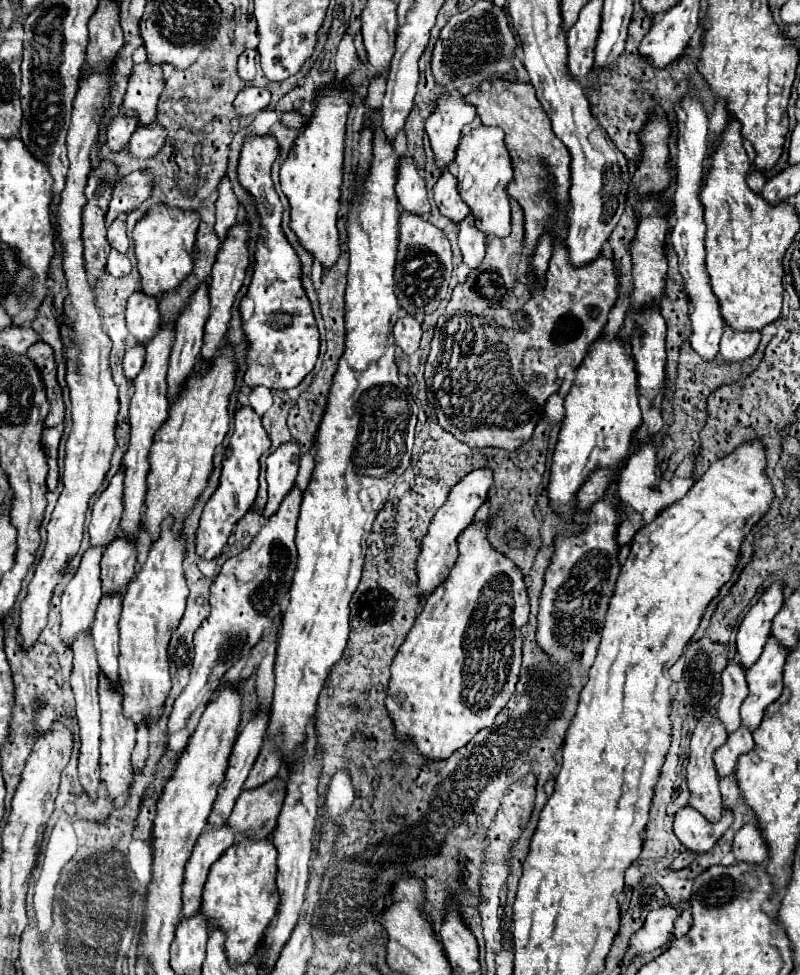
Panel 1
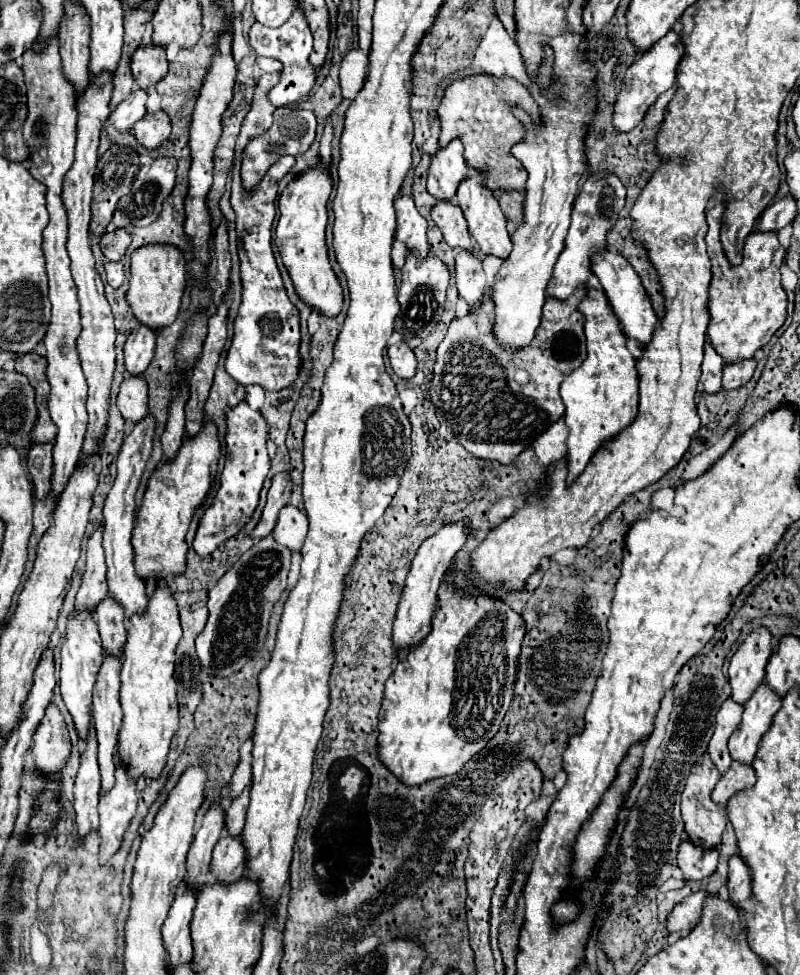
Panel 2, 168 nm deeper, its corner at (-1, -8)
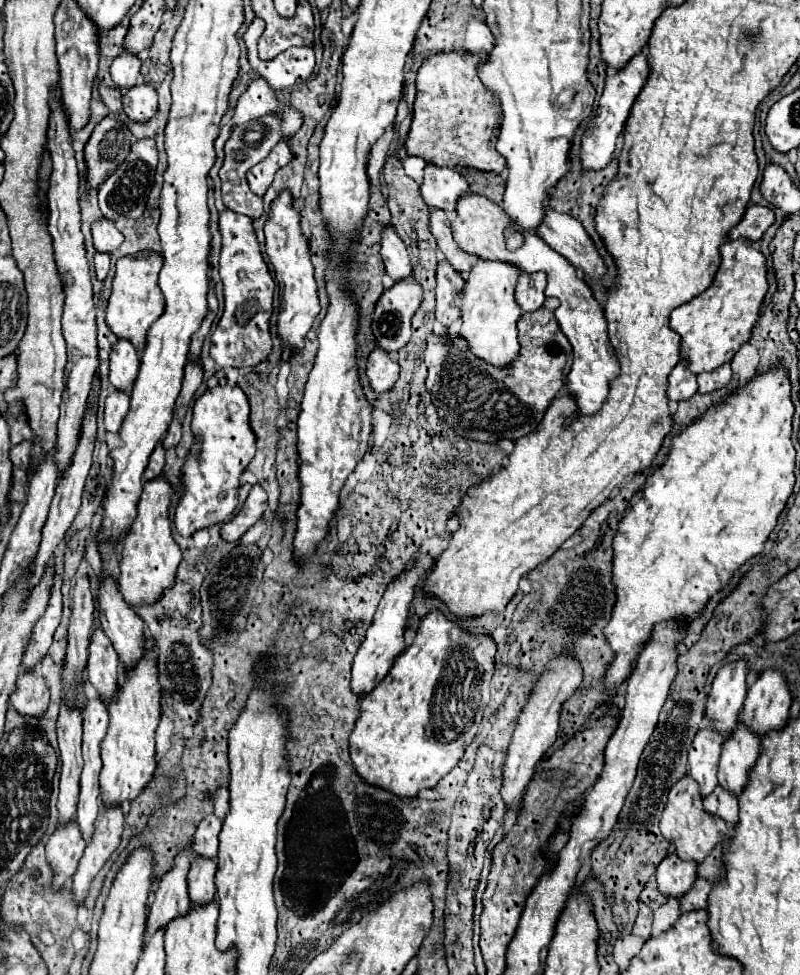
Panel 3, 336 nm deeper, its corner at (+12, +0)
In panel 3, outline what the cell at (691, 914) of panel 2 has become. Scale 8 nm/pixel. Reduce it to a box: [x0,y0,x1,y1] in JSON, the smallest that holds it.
[679,879,713,911]

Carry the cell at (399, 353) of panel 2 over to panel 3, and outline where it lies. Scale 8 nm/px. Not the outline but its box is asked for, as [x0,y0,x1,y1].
[367,349,399,393]

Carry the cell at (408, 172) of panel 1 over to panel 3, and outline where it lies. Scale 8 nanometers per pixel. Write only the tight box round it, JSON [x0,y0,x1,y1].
[381,225,411,283]

